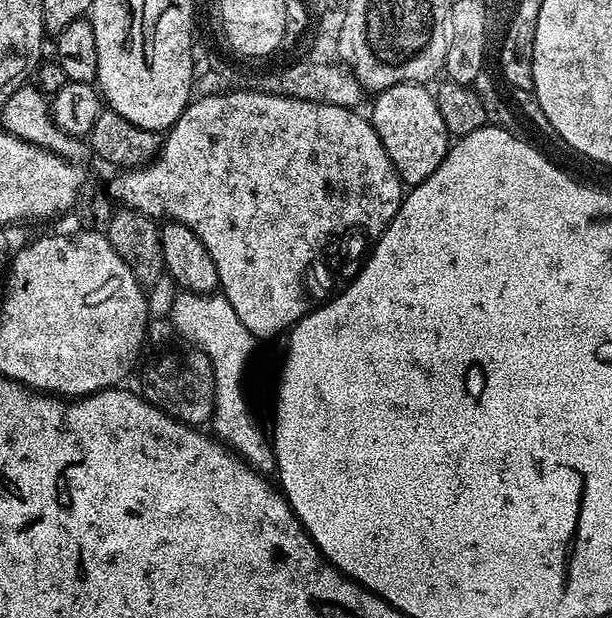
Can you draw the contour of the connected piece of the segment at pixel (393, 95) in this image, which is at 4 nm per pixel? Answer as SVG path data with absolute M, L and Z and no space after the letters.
M399 83L379 92L372 103L370 122L378 133L394 169L400 175L401 184L417 187L442 165L448 155L450 136L442 113L438 113L435 94L419 83Z

